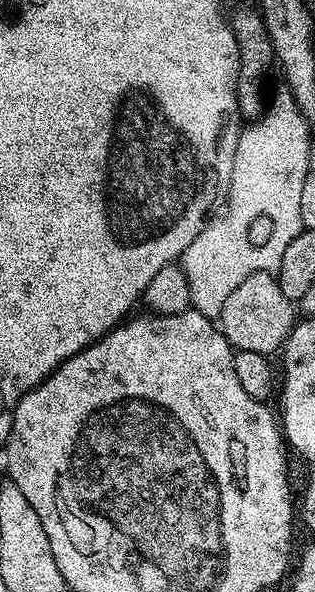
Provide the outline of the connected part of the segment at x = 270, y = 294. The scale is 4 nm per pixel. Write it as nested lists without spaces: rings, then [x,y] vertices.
[[[275,273],[248,274],[248,278],[244,278],[244,282],[240,282],[232,294],[228,294],[228,302],[224,302],[220,317],[220,327],[231,348],[269,357],[270,352],[277,353],[290,337],[290,331],[296,323],[294,308],[295,305],[284,298],[284,290],[280,290]]]

